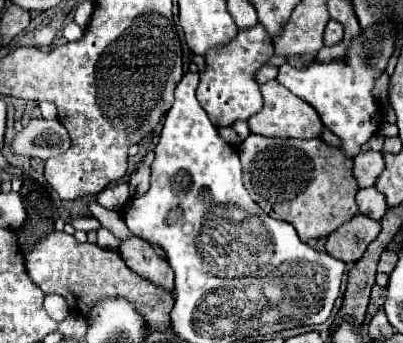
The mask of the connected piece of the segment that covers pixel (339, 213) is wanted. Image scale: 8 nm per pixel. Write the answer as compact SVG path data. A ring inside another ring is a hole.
M249 134L239 146L239 158L251 198L269 216L293 224L303 242L329 236L359 212L355 204L359 184L353 176L353 160L339 148L327 146L321 138L295 140Z

